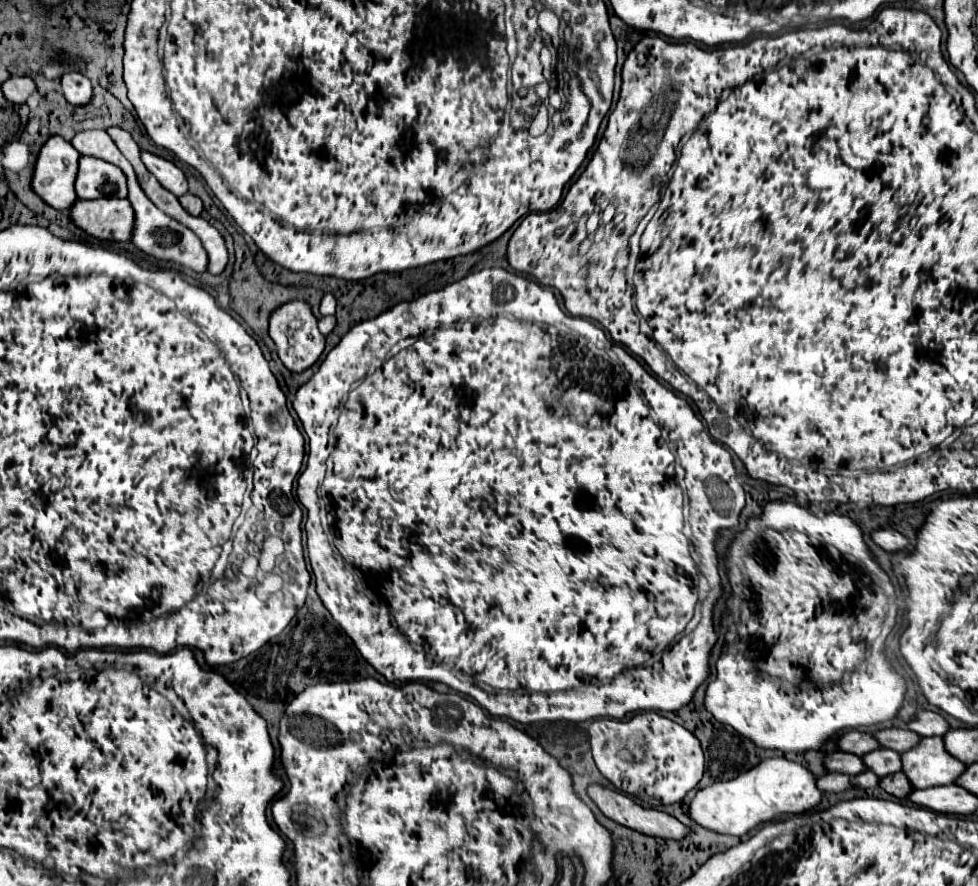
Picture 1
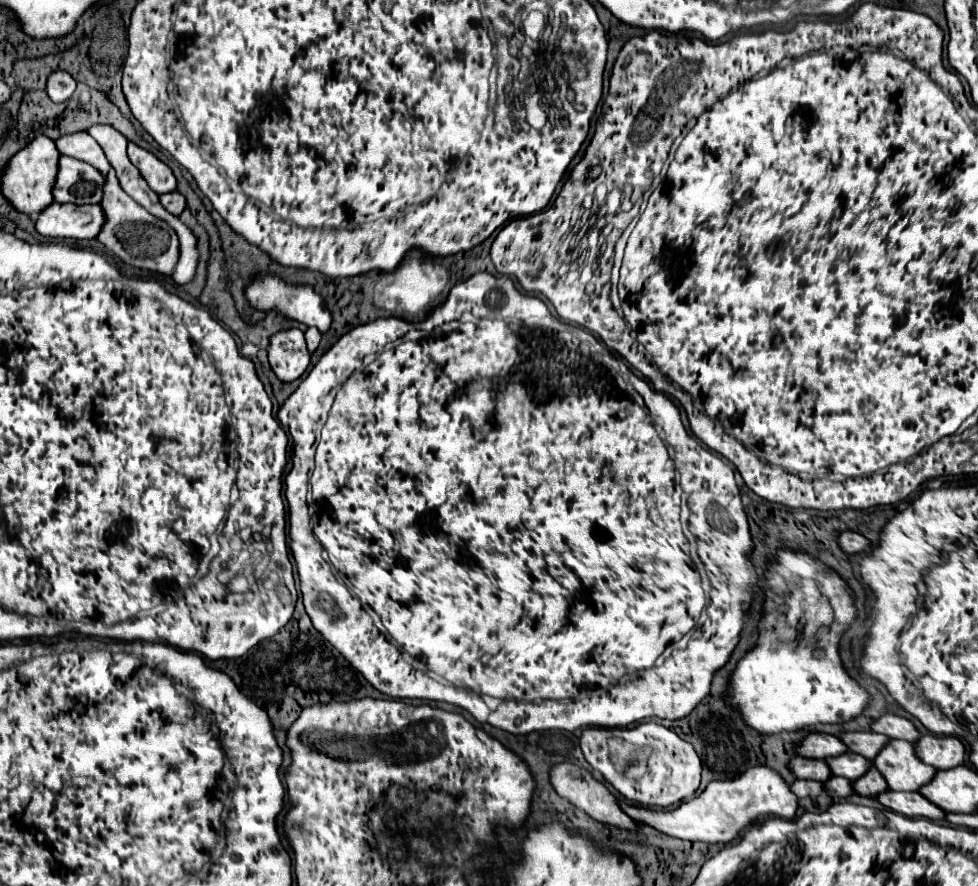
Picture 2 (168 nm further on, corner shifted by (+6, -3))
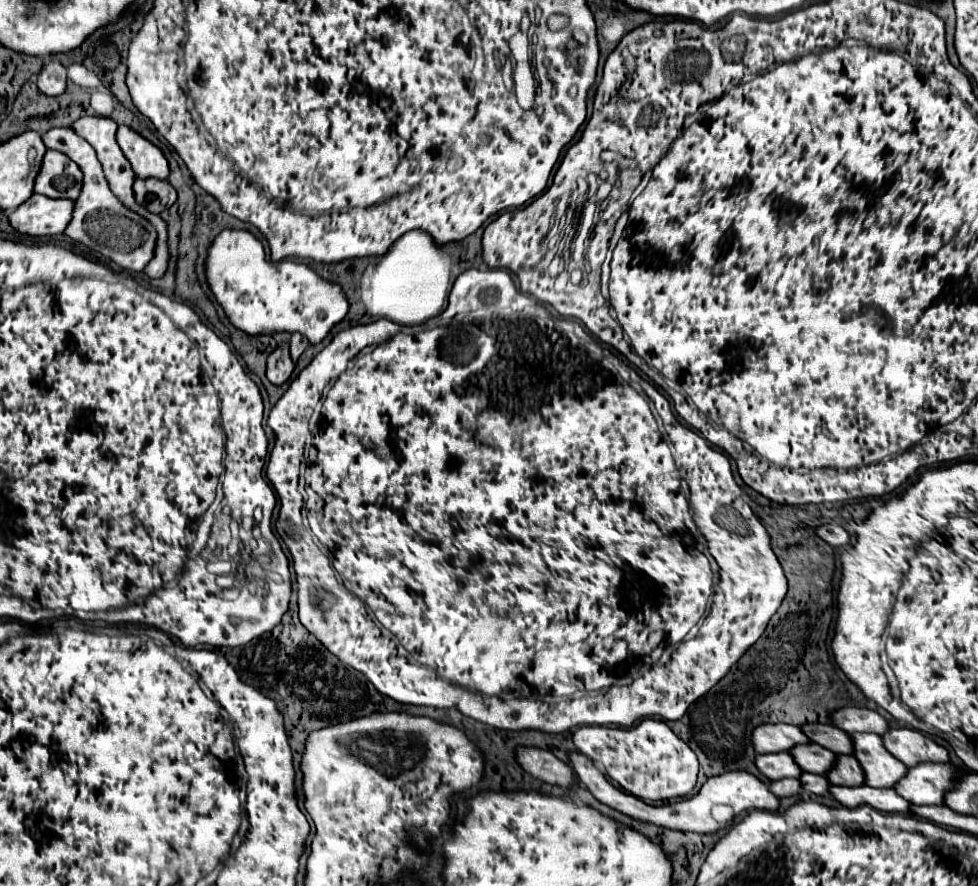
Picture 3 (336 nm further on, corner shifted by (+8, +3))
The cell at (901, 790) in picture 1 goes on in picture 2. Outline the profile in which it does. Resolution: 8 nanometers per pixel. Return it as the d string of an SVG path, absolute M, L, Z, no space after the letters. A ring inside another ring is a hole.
M870 767L860 779L852 781L852 789L858 795L876 795L888 789L888 785L884 785L884 777L880 777L876 767Z

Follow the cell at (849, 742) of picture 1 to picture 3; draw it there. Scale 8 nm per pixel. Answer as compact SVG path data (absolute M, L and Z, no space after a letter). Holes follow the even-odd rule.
M786 723L760 725L754 729L752 739L756 753L780 753L780 751L790 751L796 745L810 743L808 735L804 735L800 727Z

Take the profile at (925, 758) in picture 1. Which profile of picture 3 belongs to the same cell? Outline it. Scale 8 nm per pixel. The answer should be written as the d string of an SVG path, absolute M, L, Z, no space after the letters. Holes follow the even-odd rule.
M852 733L852 741L854 741L854 757L862 763L864 775L866 775L866 785L870 787L894 787L902 775L906 775L906 765L900 763L900 759L894 759L890 755L890 751L886 751L886 747L882 747L882 737L876 733Z

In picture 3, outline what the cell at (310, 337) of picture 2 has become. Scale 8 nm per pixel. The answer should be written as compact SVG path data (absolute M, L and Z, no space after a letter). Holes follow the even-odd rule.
M294 333L294 335L292 335L292 339L290 339L290 353L292 353L292 359L294 359L294 361L298 361L298 357L304 353L304 349L306 349L308 345L310 345L310 343L308 343L308 339L306 339L306 337L302 337L302 335Z

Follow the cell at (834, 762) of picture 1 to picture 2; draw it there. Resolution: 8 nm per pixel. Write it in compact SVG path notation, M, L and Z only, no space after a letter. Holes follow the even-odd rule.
M792 757L788 763L790 771L798 779L812 779L812 781L826 781L832 777L828 773L828 765L824 765L822 759L806 759L806 757Z

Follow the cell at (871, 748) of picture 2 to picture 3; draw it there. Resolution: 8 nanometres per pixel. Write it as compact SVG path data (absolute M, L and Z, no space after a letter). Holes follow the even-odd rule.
M810 723L810 725L804 725L802 729L814 743L818 743L818 745L822 745L822 747L838 753L838 755L854 753L854 745L850 743L850 733L836 729L834 725Z

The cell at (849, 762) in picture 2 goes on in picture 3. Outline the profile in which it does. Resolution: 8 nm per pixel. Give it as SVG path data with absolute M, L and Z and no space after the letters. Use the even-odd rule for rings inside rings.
M816 743L798 745L790 753L794 755L802 771L808 771L808 773L828 773L834 767L834 761L838 759L838 755L834 755L832 751L826 751L826 747L818 747Z

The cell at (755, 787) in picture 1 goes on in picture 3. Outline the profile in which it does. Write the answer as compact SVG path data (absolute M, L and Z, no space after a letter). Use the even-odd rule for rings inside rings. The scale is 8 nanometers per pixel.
M572 753L572 767L574 771L578 771L578 779L584 783L584 787L588 787L588 791L602 801L604 805L632 817L644 823L652 823L658 827L666 827L672 831L692 831L692 833L716 833L720 825L714 817L712 817L712 807L722 803L722 805L730 805L734 809L734 815L740 815L742 811L750 811L750 809L766 809L766 811L778 811L780 807L780 799L768 789L768 785L764 781L760 781L756 775L748 773L748 771L728 771L722 773L718 777L708 777L704 781L704 785L700 787L700 791L684 801L676 801L676 803L666 803L666 805L648 805L644 801L640 801L638 797L632 797L620 789L616 789L612 783L608 783L608 779L602 775L602 771L582 753Z

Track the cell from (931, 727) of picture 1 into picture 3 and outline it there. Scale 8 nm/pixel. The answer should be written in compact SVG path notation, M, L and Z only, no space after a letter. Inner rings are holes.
M844 707L838 709L832 715L832 725L848 731L848 733L856 733L856 731L868 731L868 733L878 733L884 735L884 731L890 729L888 721L872 709L866 707Z

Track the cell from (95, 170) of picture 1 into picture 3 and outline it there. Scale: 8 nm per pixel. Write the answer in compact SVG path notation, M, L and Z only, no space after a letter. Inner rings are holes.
M46 151L34 193L52 199L78 199L82 191L82 169L60 151Z

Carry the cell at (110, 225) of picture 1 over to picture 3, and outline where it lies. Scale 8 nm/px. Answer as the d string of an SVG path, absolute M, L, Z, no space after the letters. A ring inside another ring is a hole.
M34 193L26 203L22 203L14 213L10 213L10 223L24 235L42 237L64 233L70 225L74 213L74 201L70 199L46 199L46 195Z

